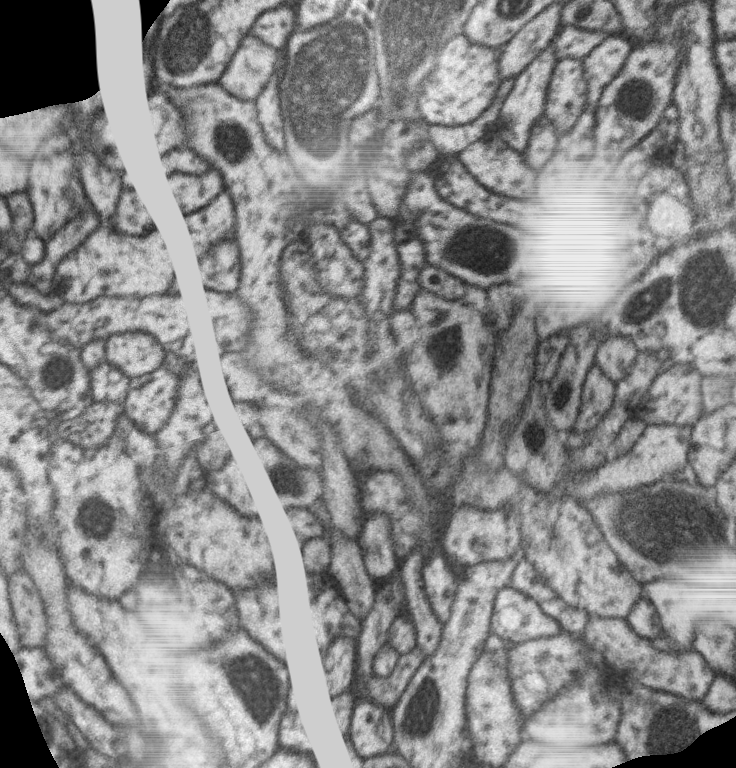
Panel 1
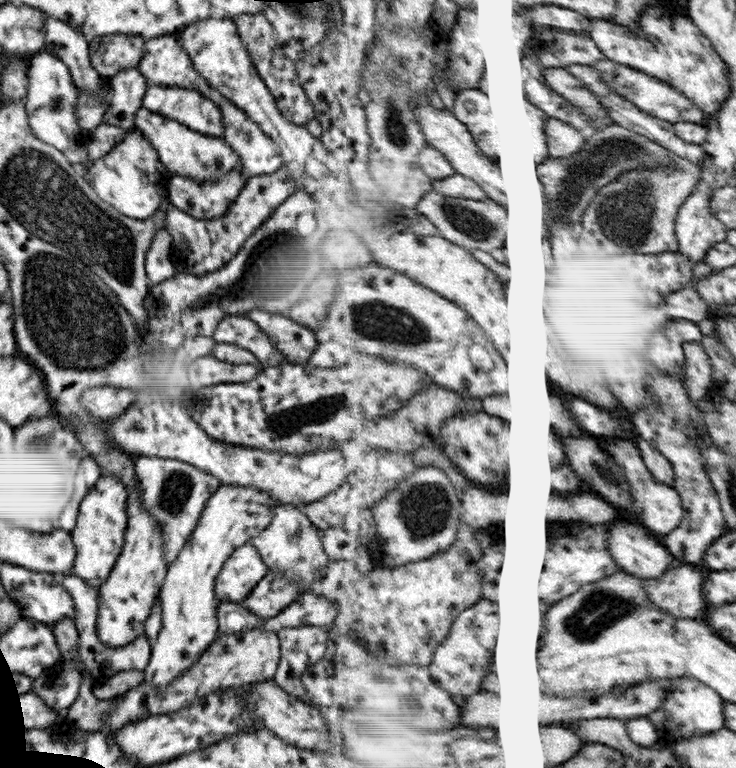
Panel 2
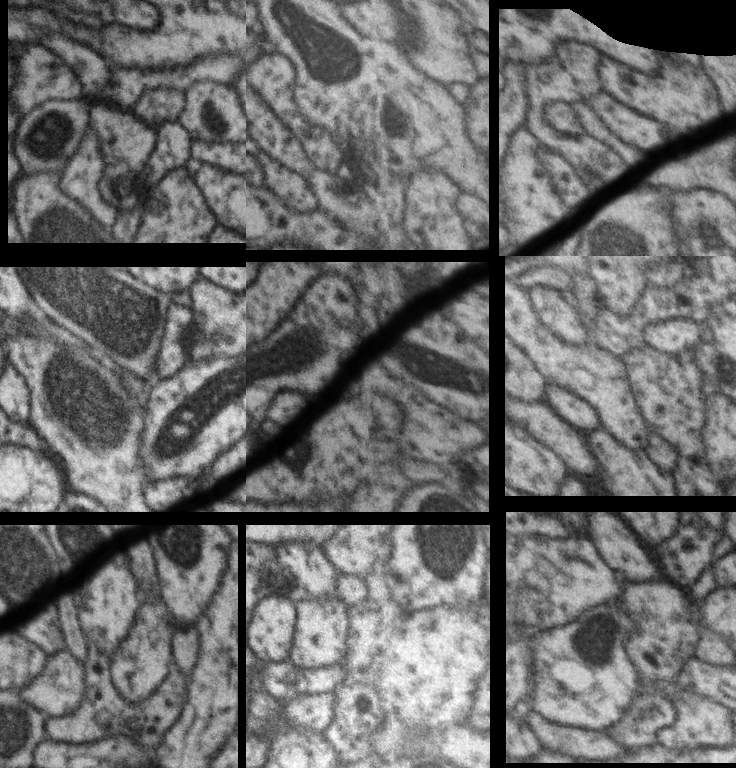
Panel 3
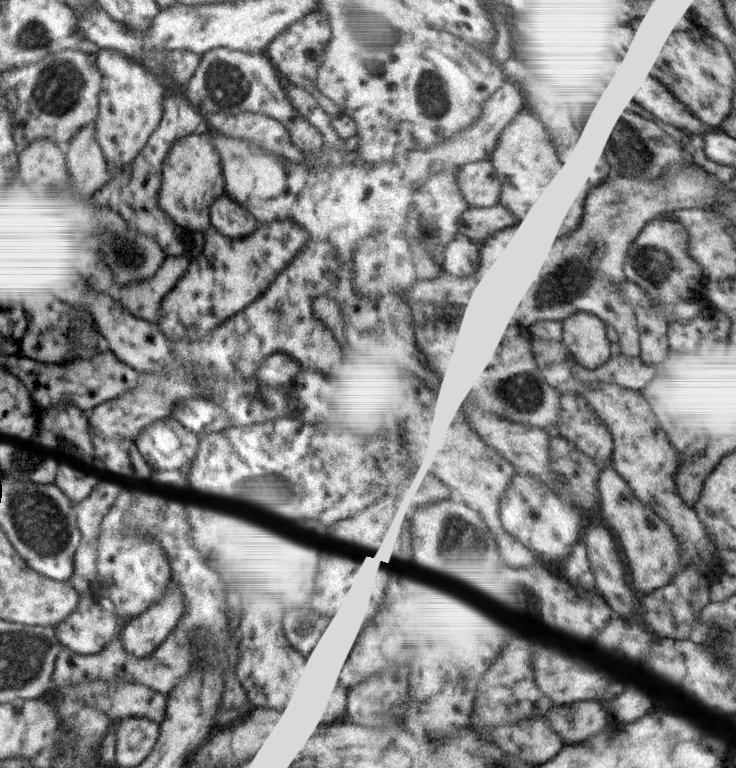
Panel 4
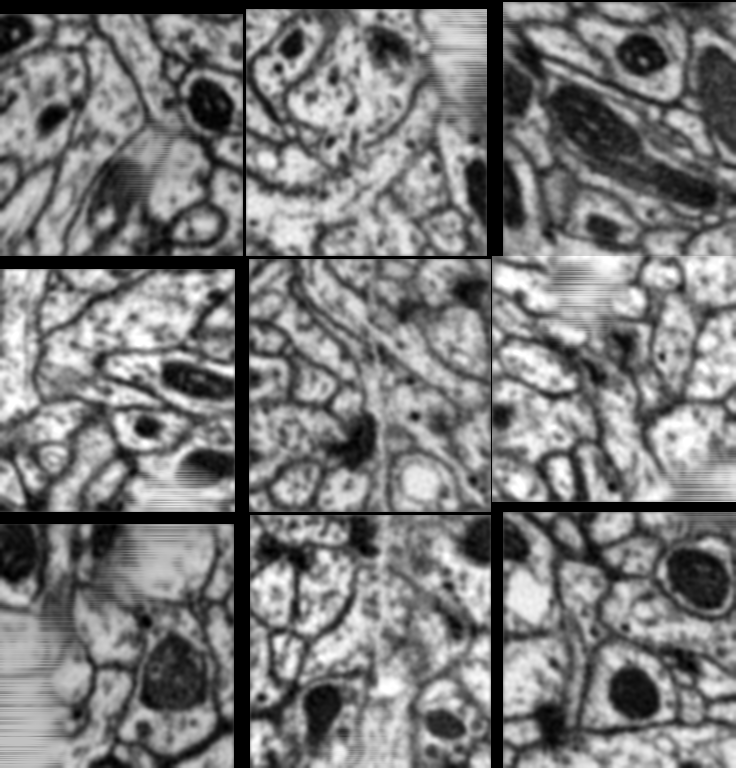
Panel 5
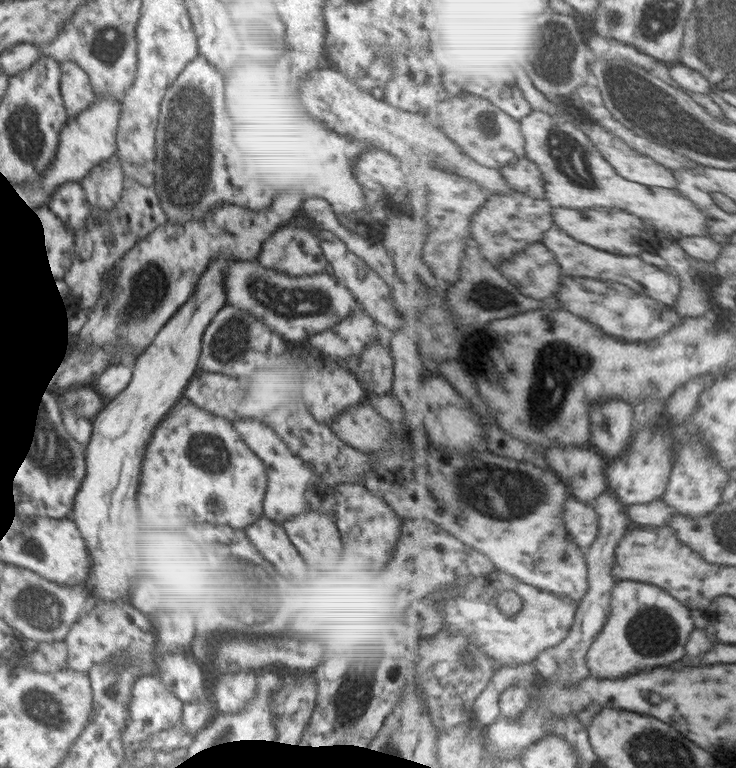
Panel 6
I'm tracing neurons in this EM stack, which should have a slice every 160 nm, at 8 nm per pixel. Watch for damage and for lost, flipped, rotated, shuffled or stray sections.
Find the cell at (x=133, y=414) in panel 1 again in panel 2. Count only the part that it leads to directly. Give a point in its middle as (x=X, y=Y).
(x=290, y=544)

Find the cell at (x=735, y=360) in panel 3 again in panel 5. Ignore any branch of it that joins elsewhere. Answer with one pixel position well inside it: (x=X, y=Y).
(x=715, y=275)

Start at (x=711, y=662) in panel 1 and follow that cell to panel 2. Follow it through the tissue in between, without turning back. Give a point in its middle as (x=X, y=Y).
(x=733, y=207)

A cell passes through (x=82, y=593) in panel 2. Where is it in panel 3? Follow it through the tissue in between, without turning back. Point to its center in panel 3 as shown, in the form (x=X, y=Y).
(x=104, y=714)

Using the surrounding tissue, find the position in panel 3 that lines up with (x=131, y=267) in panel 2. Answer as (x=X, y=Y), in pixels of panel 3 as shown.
(x=154, y=348)

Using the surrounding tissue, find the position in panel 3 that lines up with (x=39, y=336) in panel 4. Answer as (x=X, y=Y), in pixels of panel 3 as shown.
(x=40, y=402)

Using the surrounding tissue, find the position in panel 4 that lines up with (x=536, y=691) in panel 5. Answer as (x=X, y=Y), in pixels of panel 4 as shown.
(x=578, y=679)

